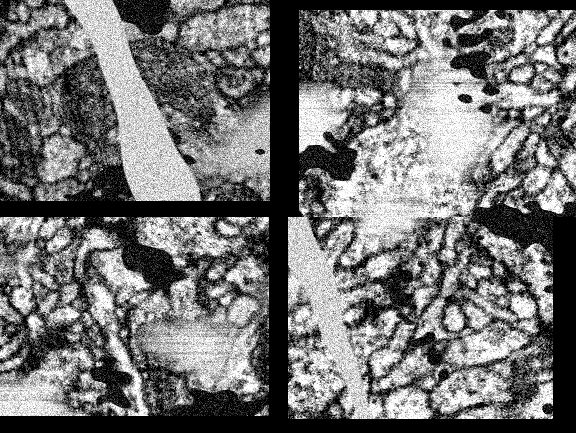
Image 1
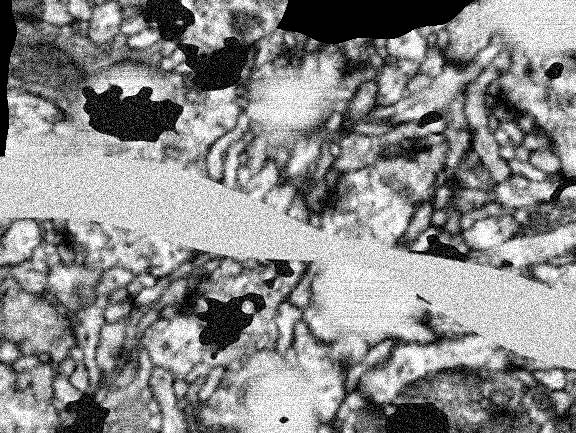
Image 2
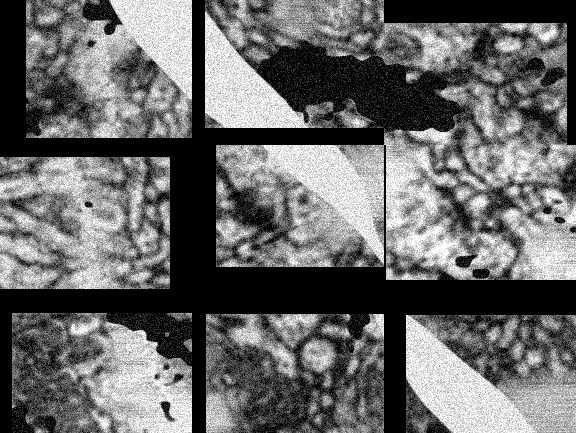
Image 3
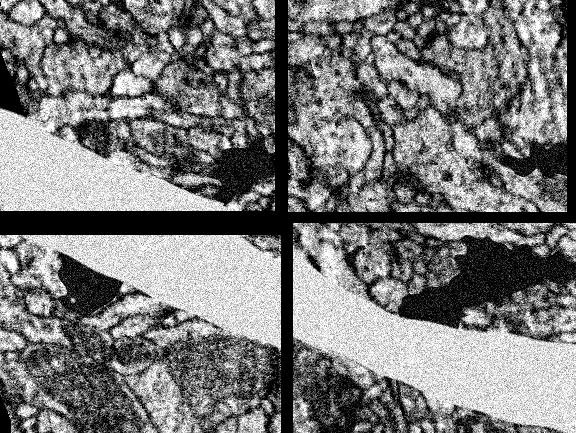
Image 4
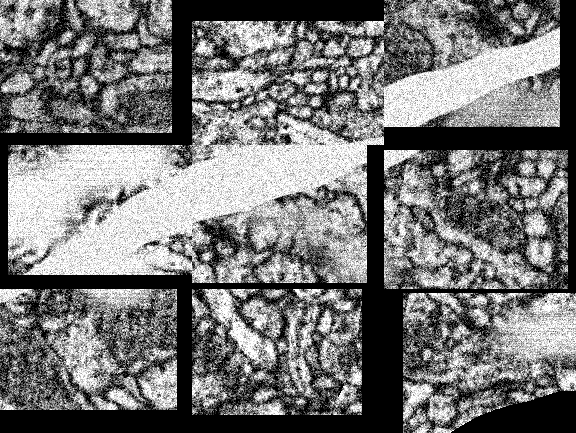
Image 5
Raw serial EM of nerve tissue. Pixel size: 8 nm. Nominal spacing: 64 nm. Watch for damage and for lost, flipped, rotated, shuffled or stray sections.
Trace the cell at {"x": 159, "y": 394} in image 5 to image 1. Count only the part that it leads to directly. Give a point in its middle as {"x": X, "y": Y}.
{"x": 59, "y": 158}

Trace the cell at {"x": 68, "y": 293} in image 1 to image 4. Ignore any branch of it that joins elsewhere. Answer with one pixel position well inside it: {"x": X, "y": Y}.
{"x": 569, "y": 249}

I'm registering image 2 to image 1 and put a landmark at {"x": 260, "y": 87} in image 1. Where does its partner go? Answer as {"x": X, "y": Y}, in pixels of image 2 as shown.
{"x": 570, "y": 413}

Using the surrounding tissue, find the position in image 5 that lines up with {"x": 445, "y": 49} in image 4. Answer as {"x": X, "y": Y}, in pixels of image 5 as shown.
{"x": 344, "y": 115}

